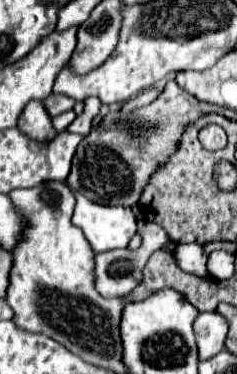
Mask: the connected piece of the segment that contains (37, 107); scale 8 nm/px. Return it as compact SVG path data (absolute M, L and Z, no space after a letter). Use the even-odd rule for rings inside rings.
M31 100L23 108L23 112L17 120L17 128L21 132L29 132L29 138L33 138L33 140L51 140L53 134L57 134L51 126L49 114L45 112L43 104L37 100ZM45 128L47 128L47 132L45 132Z

